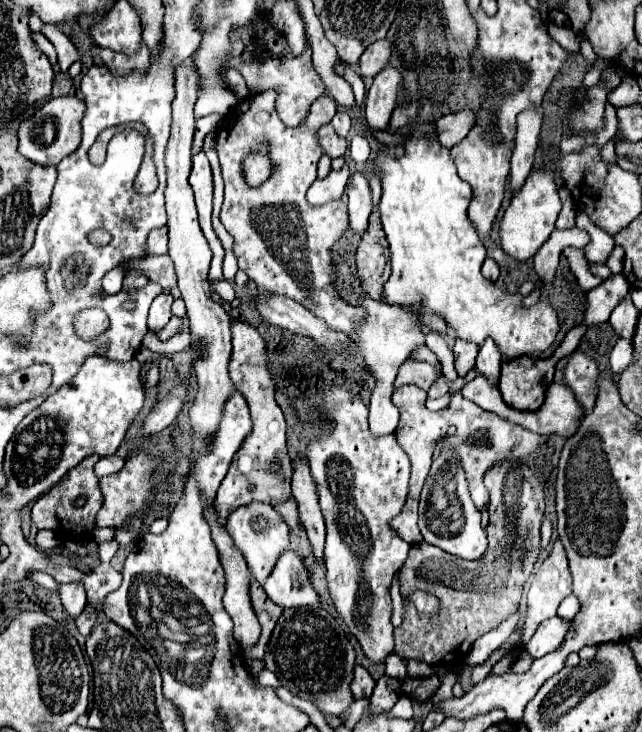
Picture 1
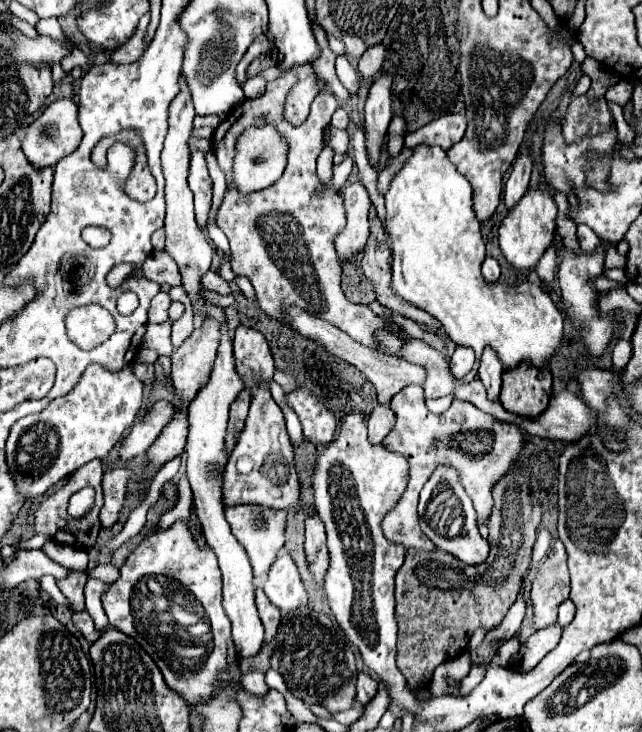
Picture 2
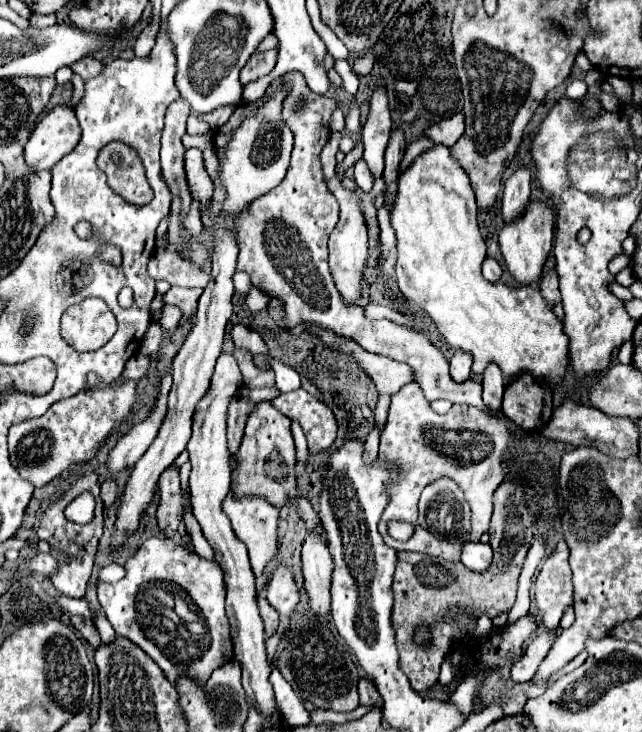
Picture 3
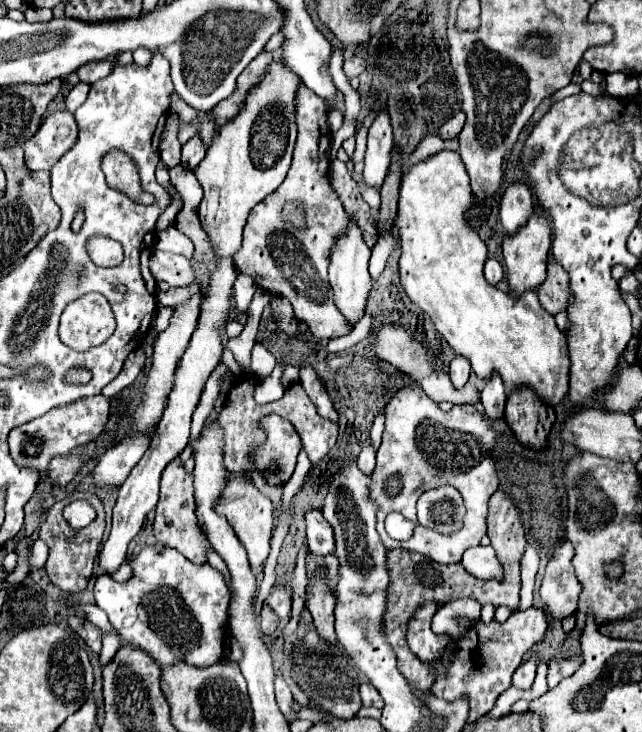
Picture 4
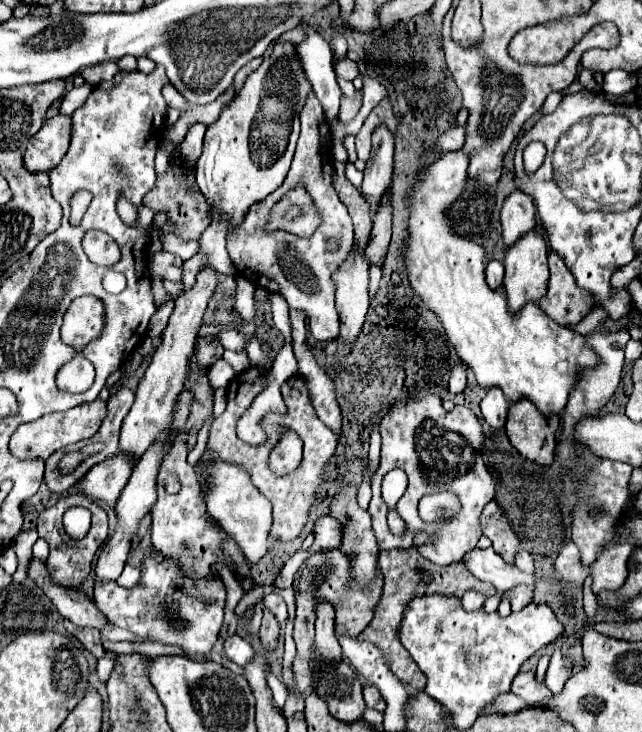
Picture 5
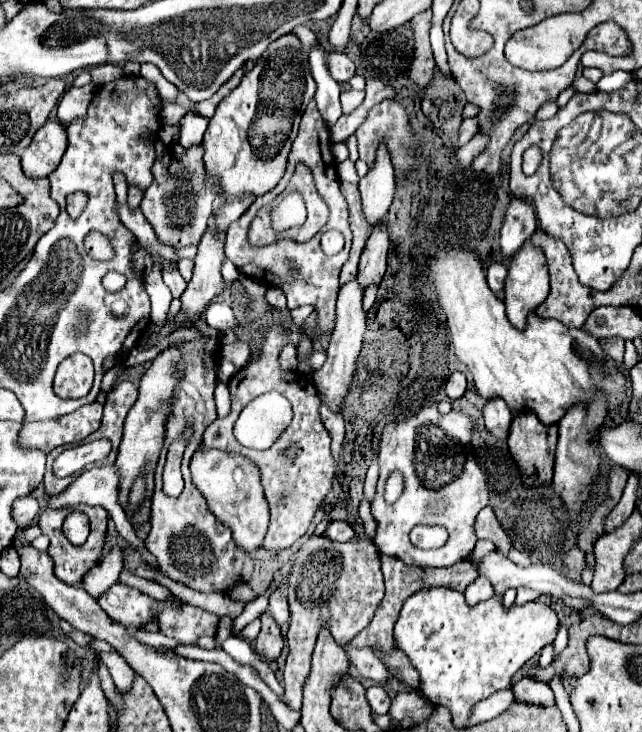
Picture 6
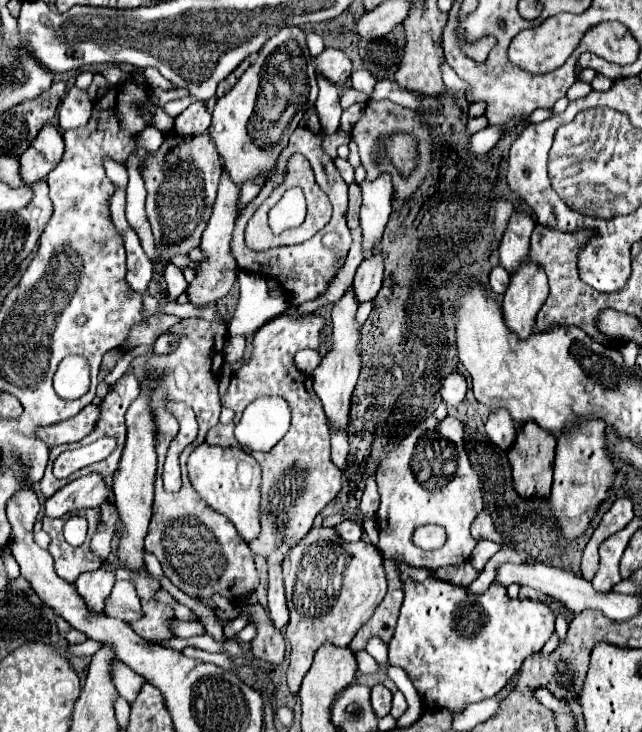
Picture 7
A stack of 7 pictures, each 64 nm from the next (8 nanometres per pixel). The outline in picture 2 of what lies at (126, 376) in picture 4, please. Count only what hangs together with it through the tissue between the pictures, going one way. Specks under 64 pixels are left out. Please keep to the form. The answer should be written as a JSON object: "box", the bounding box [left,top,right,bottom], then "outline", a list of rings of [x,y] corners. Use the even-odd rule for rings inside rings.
{"box":[131,361,154,384],"outline":[[[134,361],[131,364],[136,377],[144,384],[150,384],[154,381],[154,365],[144,364]]]}

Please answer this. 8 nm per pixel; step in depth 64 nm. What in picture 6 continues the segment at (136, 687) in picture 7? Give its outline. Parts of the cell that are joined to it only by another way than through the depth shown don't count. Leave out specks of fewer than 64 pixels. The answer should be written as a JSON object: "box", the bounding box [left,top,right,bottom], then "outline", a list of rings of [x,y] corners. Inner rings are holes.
{"box":[98,652,134,692],"outline":[[[102,652],[98,654],[100,660],[108,667],[114,686],[120,692],[130,692],[132,682],[134,682],[134,670],[126,664],[126,661],[120,654],[114,652]]]}

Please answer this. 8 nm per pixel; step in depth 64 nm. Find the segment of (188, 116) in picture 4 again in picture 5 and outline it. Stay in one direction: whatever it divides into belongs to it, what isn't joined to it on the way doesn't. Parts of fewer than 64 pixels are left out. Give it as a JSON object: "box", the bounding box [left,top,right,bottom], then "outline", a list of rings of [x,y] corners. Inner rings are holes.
{"box":[162,84,188,112],"outline":[[[164,84],[164,92],[162,92],[162,96],[164,96],[164,100],[166,100],[168,106],[174,106],[174,108],[178,108],[178,110],[182,110],[182,112],[188,108],[184,96],[182,96],[172,84]]]}

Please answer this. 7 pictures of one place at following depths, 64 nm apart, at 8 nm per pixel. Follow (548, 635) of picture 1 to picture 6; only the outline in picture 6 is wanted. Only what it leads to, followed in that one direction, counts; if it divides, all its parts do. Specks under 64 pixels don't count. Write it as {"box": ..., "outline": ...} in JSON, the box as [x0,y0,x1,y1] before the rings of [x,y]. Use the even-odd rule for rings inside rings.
{"box":[512,678,554,706],"outline":[[[522,678],[514,688],[512,688],[516,700],[520,702],[530,702],[530,704],[540,704],[540,706],[554,706],[554,694],[548,684],[544,682],[534,682],[532,678]]]}

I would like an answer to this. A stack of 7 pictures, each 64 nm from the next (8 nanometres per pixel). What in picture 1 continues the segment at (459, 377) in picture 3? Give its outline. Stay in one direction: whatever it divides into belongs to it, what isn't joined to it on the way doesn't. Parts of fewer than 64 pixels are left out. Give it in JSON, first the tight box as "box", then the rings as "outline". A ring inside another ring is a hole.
{"box":[454,340,478,376],"outline":[[[456,340],[454,344],[454,364],[456,364],[456,372],[458,376],[466,376],[472,368],[474,368],[474,360],[478,354],[478,346],[472,342],[464,342],[464,340]]]}

